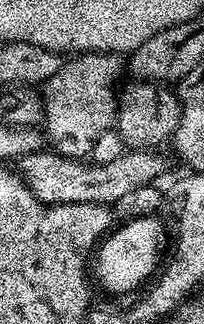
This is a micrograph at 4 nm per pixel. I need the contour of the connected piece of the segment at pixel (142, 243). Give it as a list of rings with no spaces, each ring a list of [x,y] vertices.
[[[140,217],[127,219],[120,228],[111,231],[99,245],[94,256],[92,272],[96,281],[112,294],[124,294],[142,285],[163,263],[162,256],[167,253],[168,234],[159,217]]]

